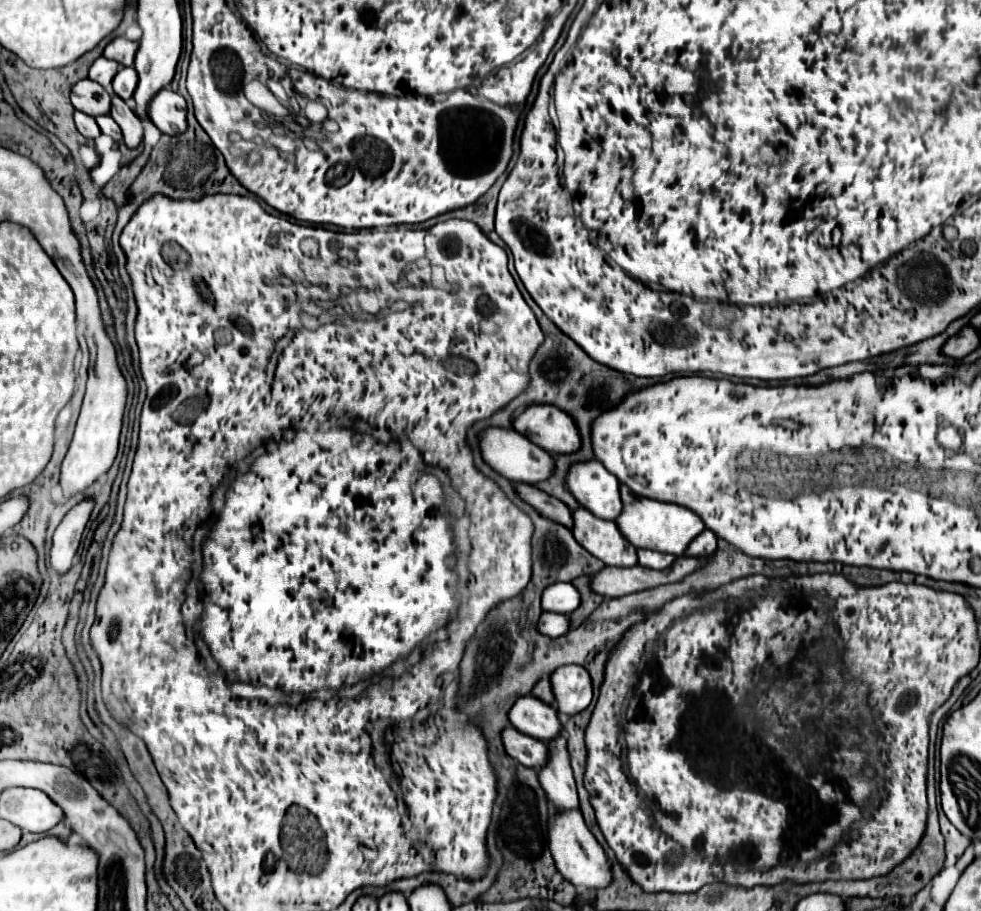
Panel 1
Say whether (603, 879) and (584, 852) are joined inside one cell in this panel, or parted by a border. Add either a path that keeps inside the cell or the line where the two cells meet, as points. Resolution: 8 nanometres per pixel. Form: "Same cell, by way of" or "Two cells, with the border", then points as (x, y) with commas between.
Same cell, by way of (585, 866)

